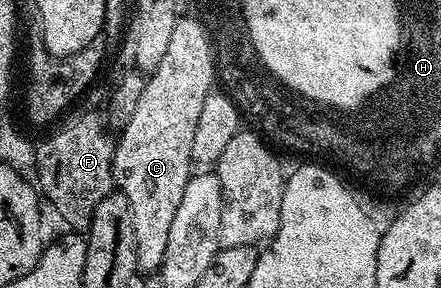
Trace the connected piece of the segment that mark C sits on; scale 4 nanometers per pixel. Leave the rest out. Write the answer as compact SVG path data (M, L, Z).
M179 17L172 31L172 40L160 64L148 74L136 110L117 135L114 147L114 184L130 205L132 232L136 236L136 260L142 272L157 271L164 260L164 248L168 248L168 231L172 229L172 216L176 216L176 208L180 208L180 199L184 196L184 188L192 173L192 139L196 124L200 120L204 100L216 86L214 43L210 41L210 33L205 25L197 17L194 18Z

